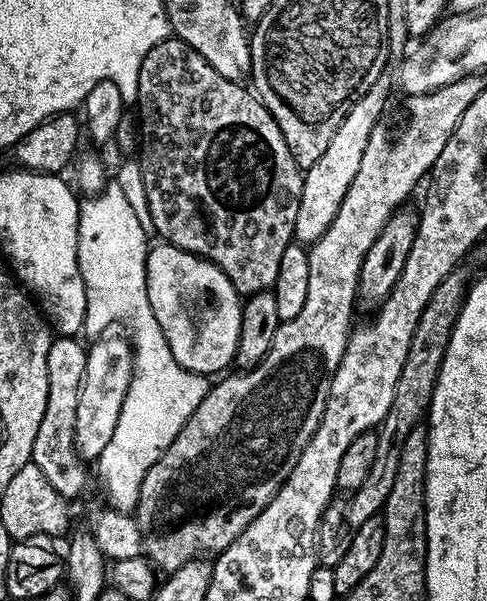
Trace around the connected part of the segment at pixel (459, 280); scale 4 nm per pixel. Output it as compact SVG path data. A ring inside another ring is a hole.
M463 269L451 271L449 277L445 277L445 281L437 285L437 289L433 289L433 297L429 297L429 305L421 309L417 329L413 329L409 357L405 357L405 365L401 369L401 377L393 393L393 405L389 405L389 413L385 413L382 423L377 428L379 452L373 461L373 469L356 491L350 492L346 497L332 499L319 522L315 553L320 568L335 568L337 561L345 557L349 545L353 545L353 533L357 533L357 529L361 529L361 525L365 525L369 517L382 512L385 501L389 497L389 489L393 489L393 480L397 478L397 465L401 461L401 445L405 445L405 437L409 437L409 433L424 422L425 412L431 406L441 361L445 357L445 349L449 345L455 319L463 308L463 299L467 295L468 286L469 278L467 279Z

